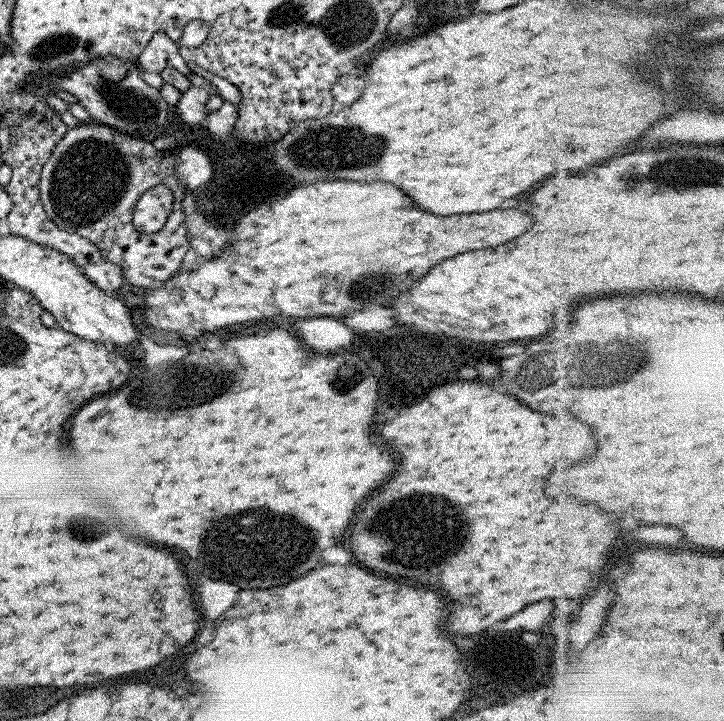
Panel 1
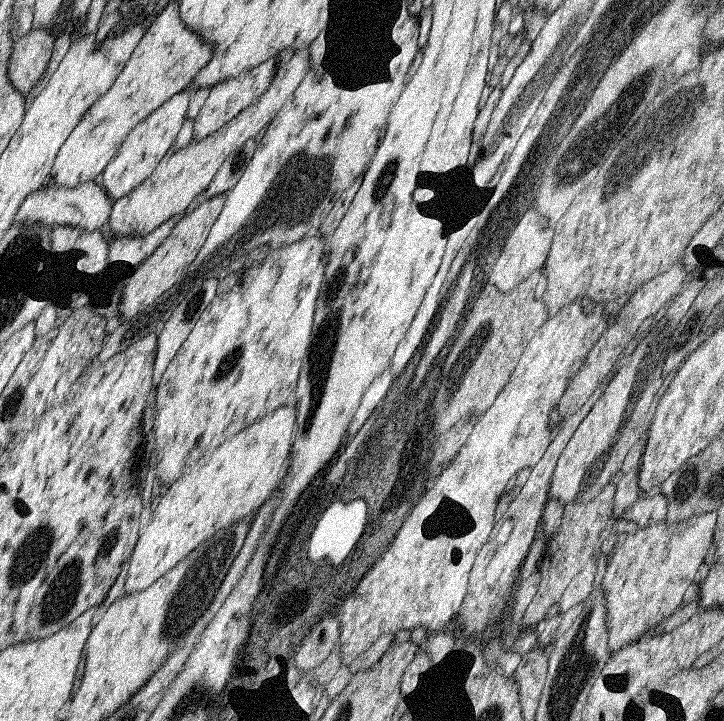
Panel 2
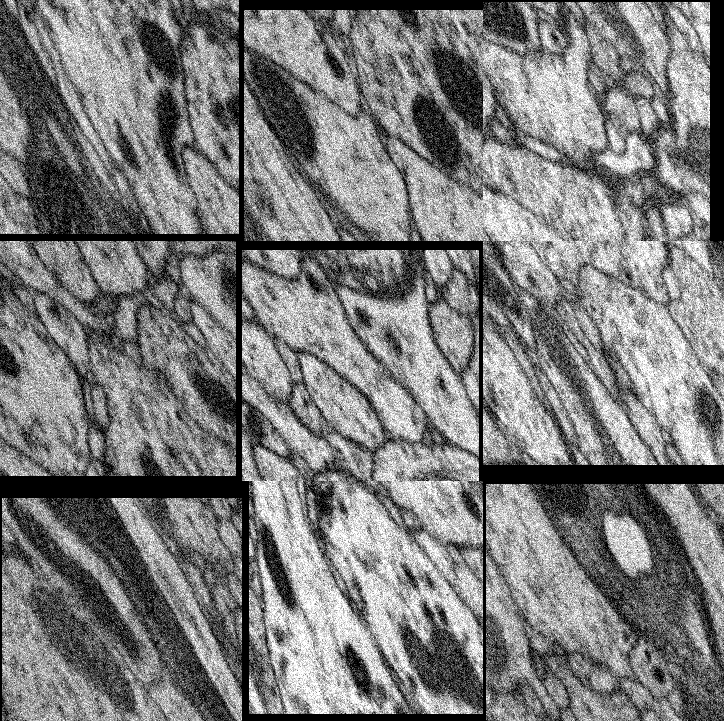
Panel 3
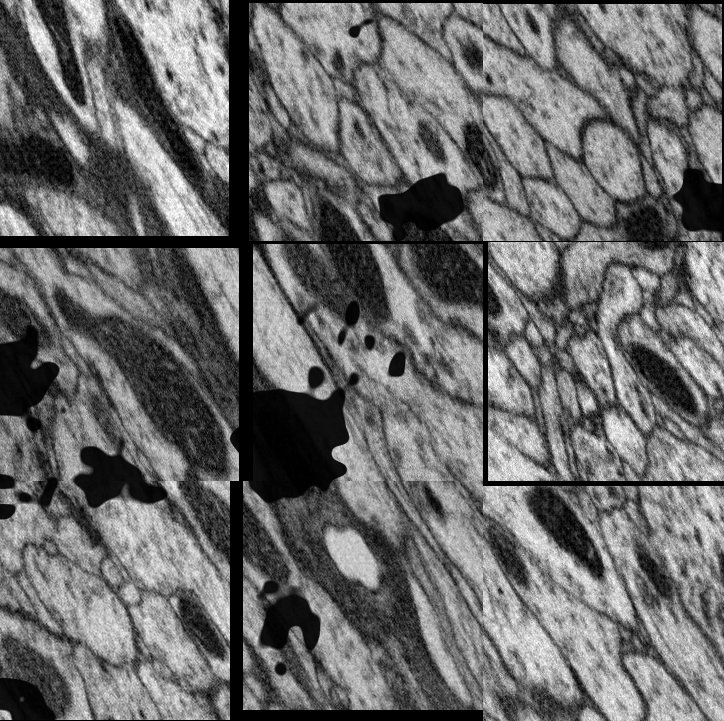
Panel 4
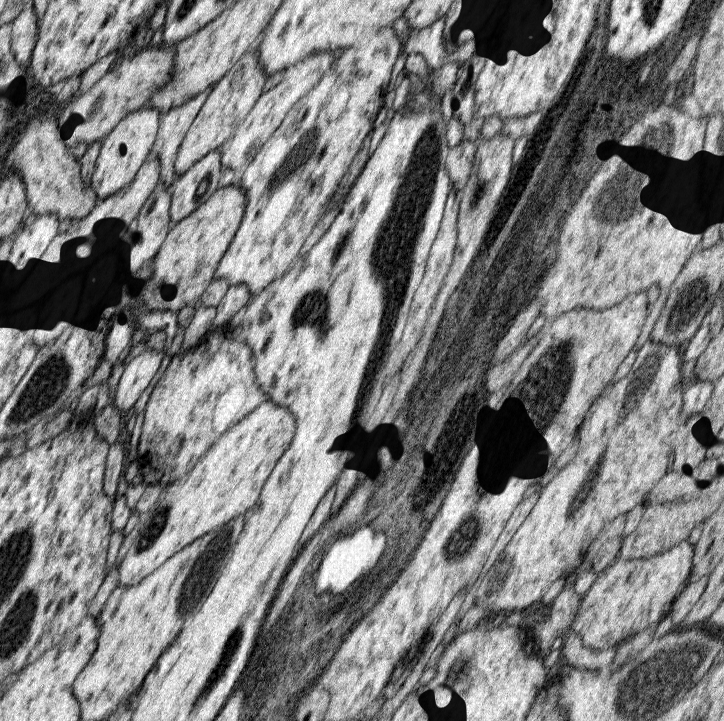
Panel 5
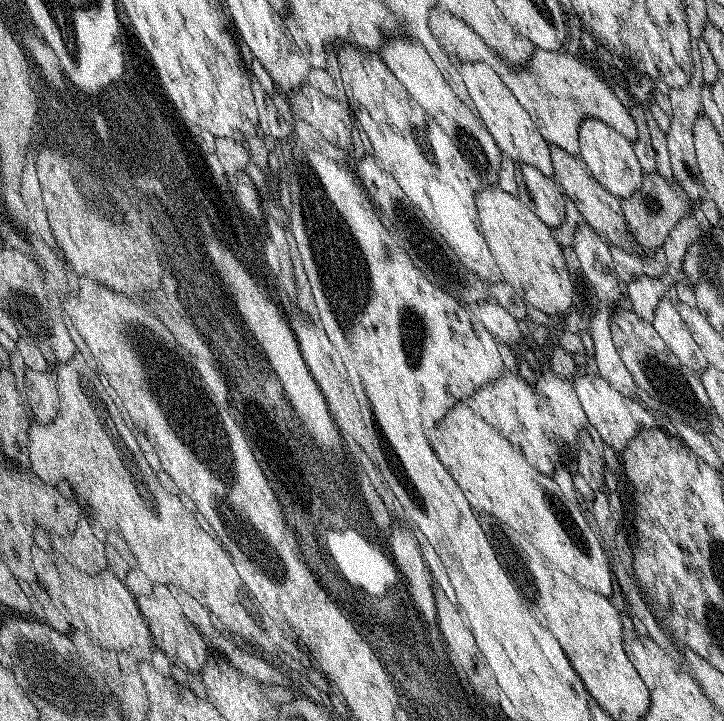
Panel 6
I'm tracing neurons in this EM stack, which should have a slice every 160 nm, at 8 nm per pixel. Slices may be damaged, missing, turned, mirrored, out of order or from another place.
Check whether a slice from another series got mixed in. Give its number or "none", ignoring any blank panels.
1

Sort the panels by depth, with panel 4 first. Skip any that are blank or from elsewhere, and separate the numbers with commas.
4, 6, 5, 3, 2

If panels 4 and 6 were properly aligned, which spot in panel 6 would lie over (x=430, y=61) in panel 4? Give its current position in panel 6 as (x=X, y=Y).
(x=423, y=58)

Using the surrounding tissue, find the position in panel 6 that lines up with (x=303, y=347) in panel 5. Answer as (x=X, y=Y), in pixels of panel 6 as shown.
(x=420, y=347)

